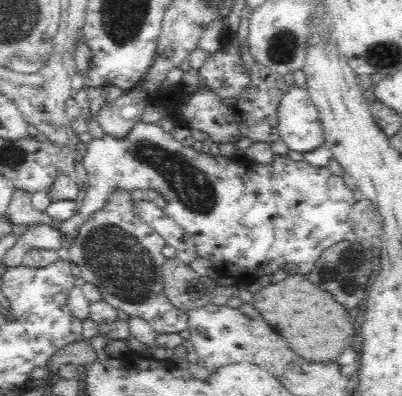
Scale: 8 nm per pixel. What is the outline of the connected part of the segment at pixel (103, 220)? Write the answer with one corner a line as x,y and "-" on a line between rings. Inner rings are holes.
113,190
103,204
101,210
97,210
83,221
78,233
68,246
68,258
77,274
82,275
85,282
98,286
102,300
111,304
115,309
121,309
128,316
137,316
149,322
157,334
175,334
187,329
187,314
169,303
169,298
162,292
163,281
161,279
161,267
163,248
165,242
154,229
147,226
133,212
133,201
129,193
124,190

